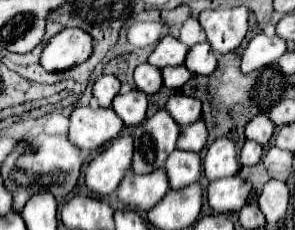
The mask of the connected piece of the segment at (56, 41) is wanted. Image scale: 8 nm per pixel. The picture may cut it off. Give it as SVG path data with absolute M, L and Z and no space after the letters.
M68 28L58 32L44 48L40 64L46 70L60 72L82 64L92 54L92 36L82 28Z

